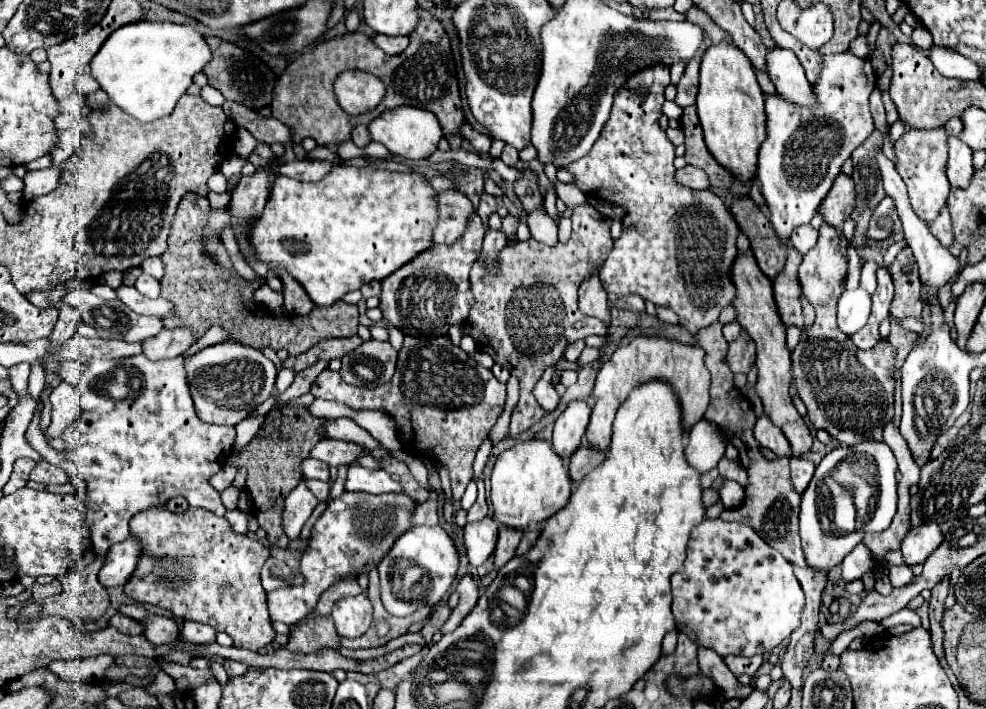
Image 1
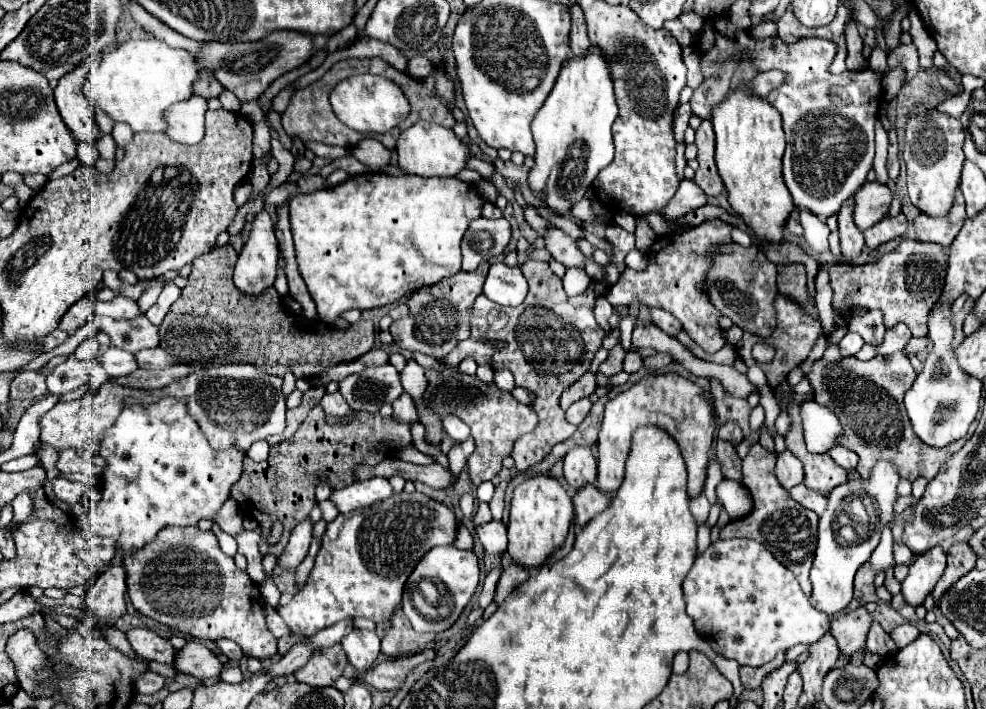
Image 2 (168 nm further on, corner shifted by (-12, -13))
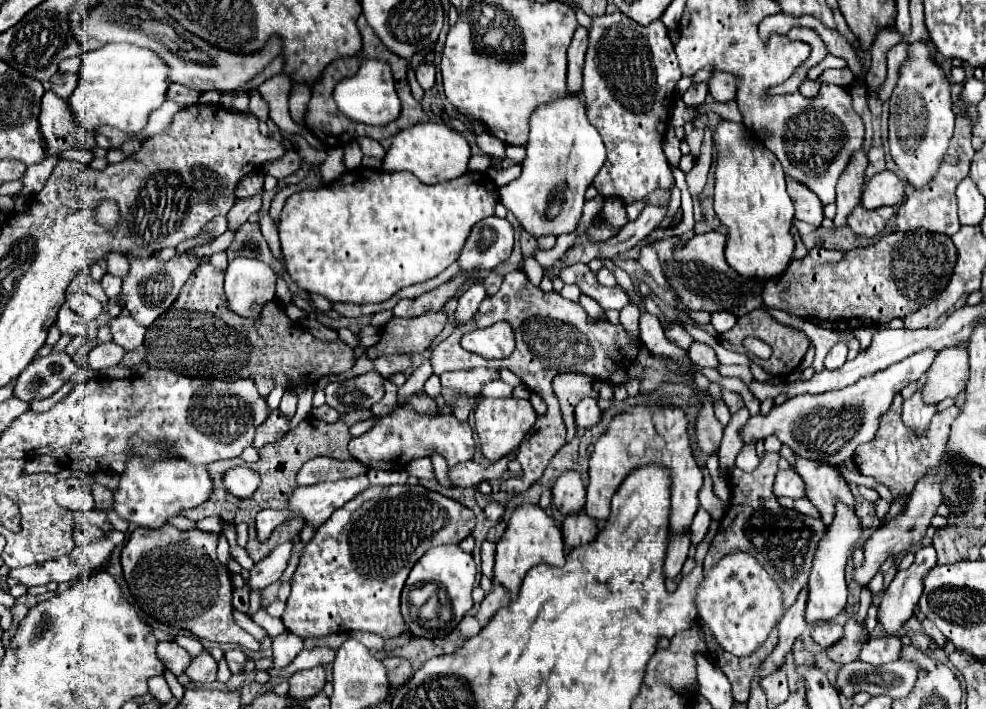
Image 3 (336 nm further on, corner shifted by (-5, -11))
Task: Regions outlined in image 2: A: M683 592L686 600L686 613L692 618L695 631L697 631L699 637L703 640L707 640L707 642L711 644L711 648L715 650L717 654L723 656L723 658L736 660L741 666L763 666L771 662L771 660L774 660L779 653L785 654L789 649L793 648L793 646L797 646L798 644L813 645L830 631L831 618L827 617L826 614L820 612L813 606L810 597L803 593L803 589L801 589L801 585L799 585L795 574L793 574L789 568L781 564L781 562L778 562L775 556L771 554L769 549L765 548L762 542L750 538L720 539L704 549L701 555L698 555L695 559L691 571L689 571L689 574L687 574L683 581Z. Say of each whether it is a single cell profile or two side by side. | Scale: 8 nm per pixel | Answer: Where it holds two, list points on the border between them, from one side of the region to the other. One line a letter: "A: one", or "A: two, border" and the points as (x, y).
A: one

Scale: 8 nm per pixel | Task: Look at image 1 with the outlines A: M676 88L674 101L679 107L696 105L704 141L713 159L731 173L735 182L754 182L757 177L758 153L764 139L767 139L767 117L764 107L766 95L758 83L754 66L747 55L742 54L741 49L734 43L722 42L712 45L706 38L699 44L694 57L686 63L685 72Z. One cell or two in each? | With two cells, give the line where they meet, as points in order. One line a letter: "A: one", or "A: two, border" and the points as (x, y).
A: two, border (711, 44), (704, 51), (700, 60), (695, 104)

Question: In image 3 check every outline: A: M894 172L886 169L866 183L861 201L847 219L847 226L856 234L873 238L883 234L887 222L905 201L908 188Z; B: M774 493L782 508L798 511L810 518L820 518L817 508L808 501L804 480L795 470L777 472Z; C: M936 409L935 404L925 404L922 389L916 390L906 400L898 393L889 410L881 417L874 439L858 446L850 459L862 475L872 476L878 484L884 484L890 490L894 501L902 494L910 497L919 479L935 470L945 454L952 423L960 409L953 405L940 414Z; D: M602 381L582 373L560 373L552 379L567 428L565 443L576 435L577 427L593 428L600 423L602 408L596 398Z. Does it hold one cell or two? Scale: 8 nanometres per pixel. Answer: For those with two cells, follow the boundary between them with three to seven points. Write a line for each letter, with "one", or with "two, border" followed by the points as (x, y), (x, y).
A: two, border (861, 201), (869, 209), (882, 205), (896, 207)
B: two, border (806, 497), (792, 498), (781, 496), (778, 499)
C: two, border (903, 400), (901, 407), (902, 422), (915, 432), (922, 432), (937, 413)
D: two, border (595, 399), (586, 396), (574, 406), (574, 421), (577, 426)

